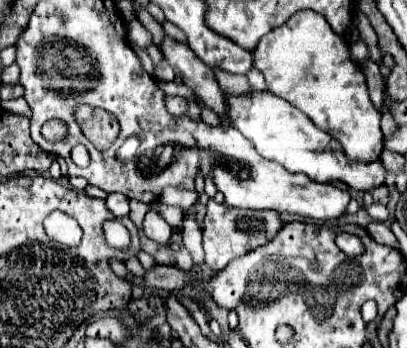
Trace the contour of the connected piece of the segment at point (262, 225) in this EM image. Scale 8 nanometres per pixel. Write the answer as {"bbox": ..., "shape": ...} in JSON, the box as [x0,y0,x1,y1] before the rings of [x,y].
{"bbox":[202,199,284,271],"shape":[[[212,199],[208,201],[206,207],[208,207],[208,211],[206,211],[206,217],[202,221],[204,253],[206,253],[206,265],[212,271],[220,271],[234,257],[240,257],[256,247],[266,245],[284,227],[284,221],[274,211],[247,211],[246,209],[226,207],[225,204],[214,203]]]}

